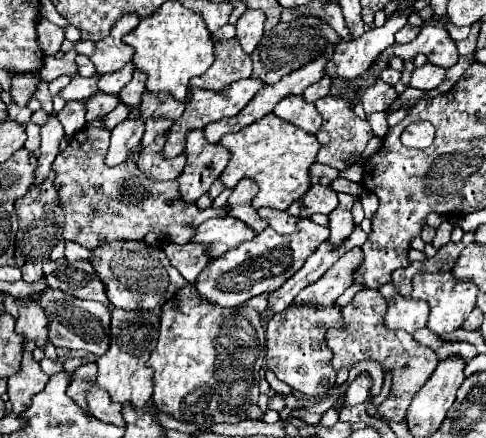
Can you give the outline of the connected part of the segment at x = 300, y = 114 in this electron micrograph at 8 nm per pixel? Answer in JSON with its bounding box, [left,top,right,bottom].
[274,96,322,134]

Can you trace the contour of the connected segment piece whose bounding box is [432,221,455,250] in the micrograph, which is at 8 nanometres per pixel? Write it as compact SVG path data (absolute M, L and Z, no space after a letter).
M445 221L437 228L436 235L432 242L432 245L436 250L451 240L451 232L453 231L454 227L454 225Z

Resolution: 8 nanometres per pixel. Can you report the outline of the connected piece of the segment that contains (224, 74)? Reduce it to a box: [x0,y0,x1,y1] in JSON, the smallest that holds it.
[190,38,252,90]

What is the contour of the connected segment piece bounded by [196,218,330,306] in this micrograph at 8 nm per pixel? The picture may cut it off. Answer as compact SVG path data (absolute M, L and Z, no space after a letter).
M310 218L298 220L298 230L290 236L280 236L276 230L266 228L254 240L240 244L236 250L230 250L220 258L214 258L198 276L198 294L218 306L240 306L254 296L270 294L292 278L300 266L304 266L306 258L324 240L328 240L328 234L330 230L326 226L314 224Z

